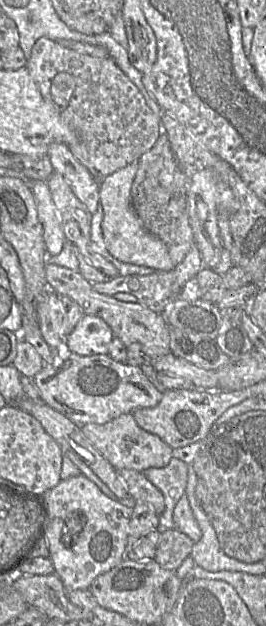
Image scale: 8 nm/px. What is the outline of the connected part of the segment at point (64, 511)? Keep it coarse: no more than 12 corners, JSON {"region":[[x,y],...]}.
{"region":[[83,475],[44,496],[67,594],[126,558],[132,509]]}

